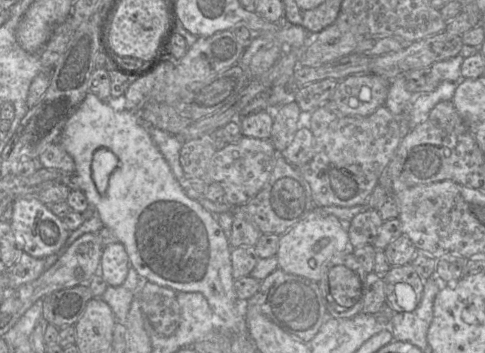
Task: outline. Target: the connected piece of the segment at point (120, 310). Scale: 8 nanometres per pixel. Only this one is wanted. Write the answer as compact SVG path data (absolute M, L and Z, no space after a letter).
M130 265L127 278L120 286L107 287L101 298L111 307L118 322L126 323L135 295L139 292L141 277Z

